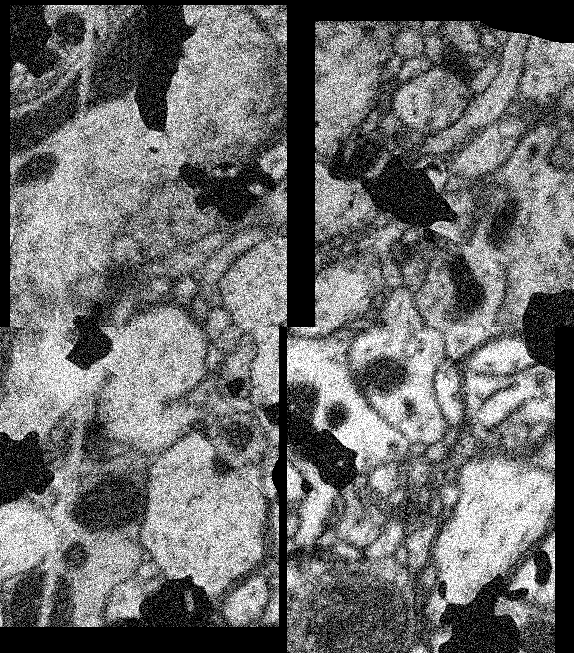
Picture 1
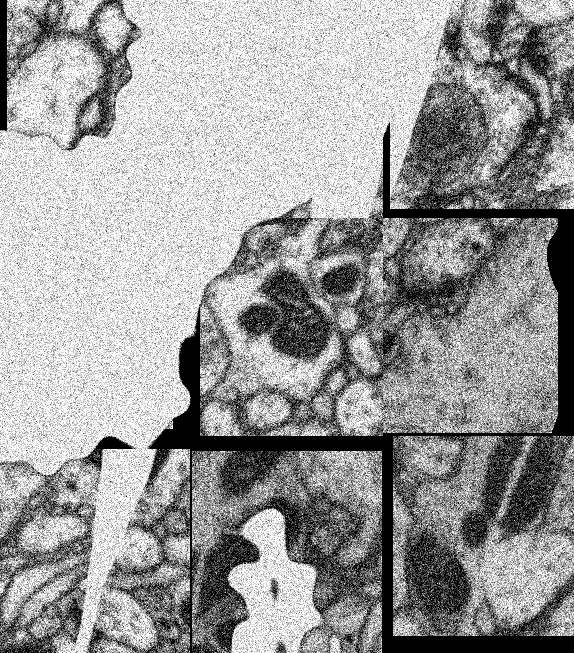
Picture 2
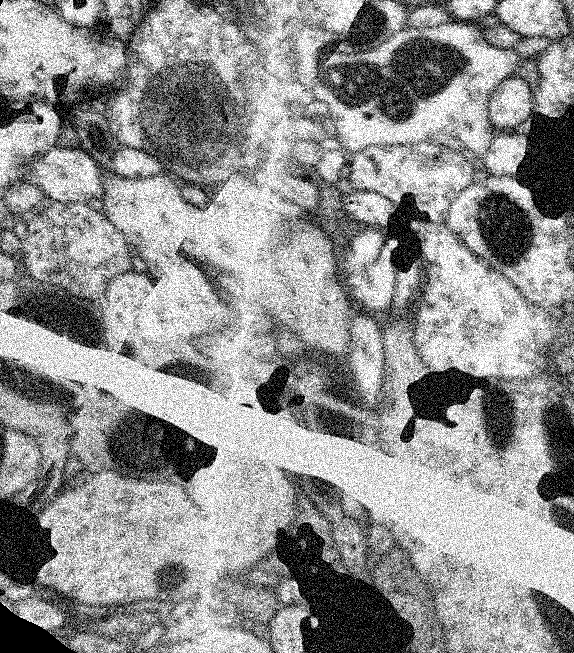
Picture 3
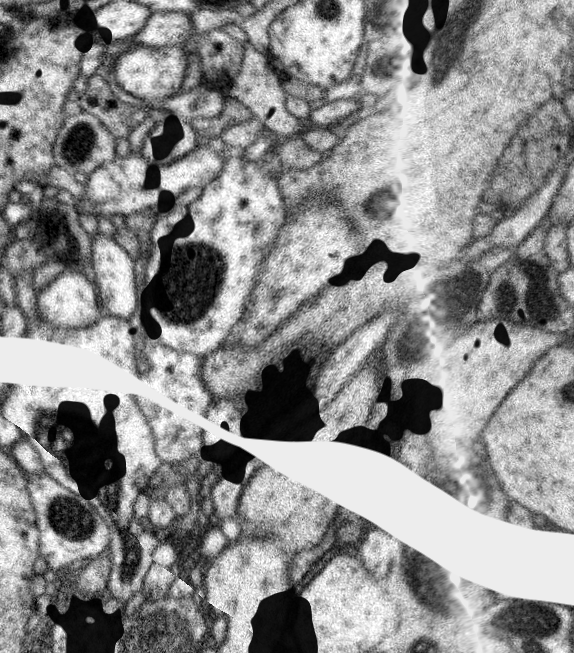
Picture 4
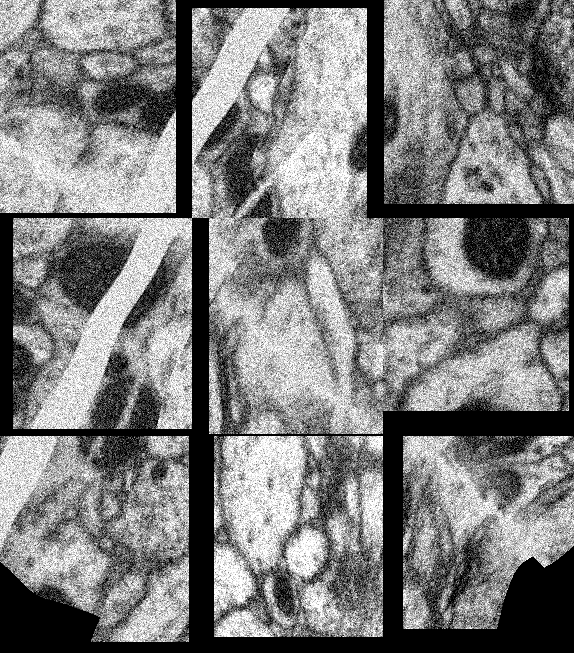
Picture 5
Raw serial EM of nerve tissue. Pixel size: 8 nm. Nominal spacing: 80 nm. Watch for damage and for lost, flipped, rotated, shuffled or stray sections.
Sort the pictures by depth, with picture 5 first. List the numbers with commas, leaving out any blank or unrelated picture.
5, 4, 3, 2, 1

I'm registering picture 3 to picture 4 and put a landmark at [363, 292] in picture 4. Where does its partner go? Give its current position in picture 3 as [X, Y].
[402, 347]

